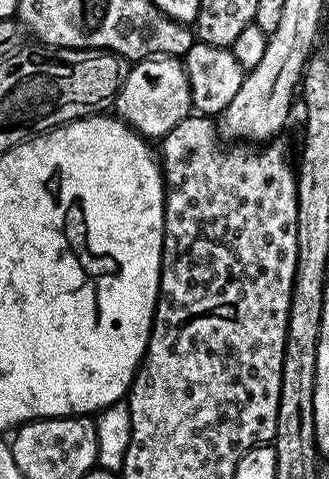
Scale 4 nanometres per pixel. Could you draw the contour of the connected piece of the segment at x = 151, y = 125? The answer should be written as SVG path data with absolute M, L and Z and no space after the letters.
M161 55L138 60L128 70L125 81L117 93L113 111L128 127L132 127L148 141L162 141L169 129L181 125L192 114L189 77L182 58Z

